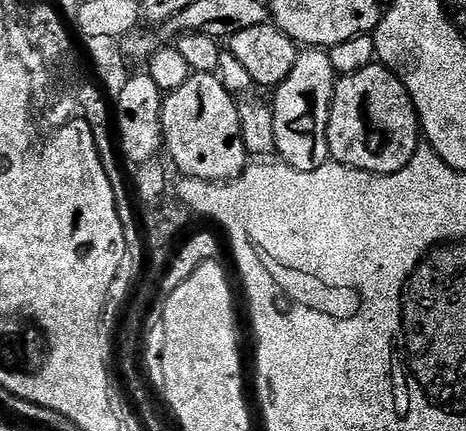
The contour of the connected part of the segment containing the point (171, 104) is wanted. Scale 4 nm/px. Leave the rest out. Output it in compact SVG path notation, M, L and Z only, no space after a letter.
M193 73L178 91L167 94L162 107L163 148L184 177L199 181L232 181L250 164L242 143L238 101L222 87L216 73Z

